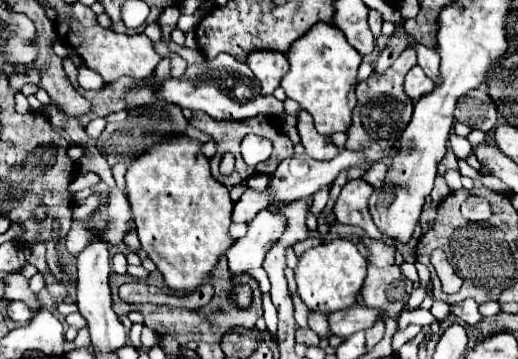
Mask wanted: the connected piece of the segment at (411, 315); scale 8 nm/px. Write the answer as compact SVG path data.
M421 307L407 311L404 310L399 317L397 331L406 329L409 325L418 325L420 327L430 325L434 318L429 310Z

